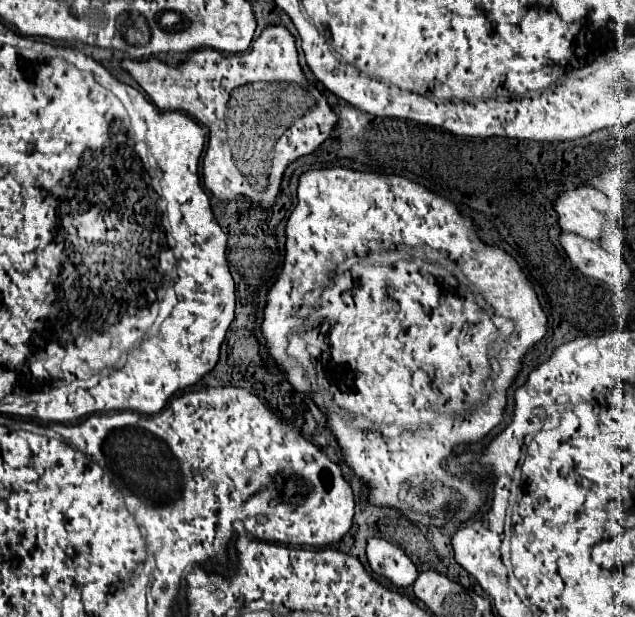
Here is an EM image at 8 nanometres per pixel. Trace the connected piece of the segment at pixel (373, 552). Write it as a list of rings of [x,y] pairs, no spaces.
[[[370,538],[366,546],[366,556],[370,570],[386,580],[390,580],[398,588],[406,588],[414,584],[418,572],[412,560],[404,554],[402,548],[382,540],[382,538]]]

